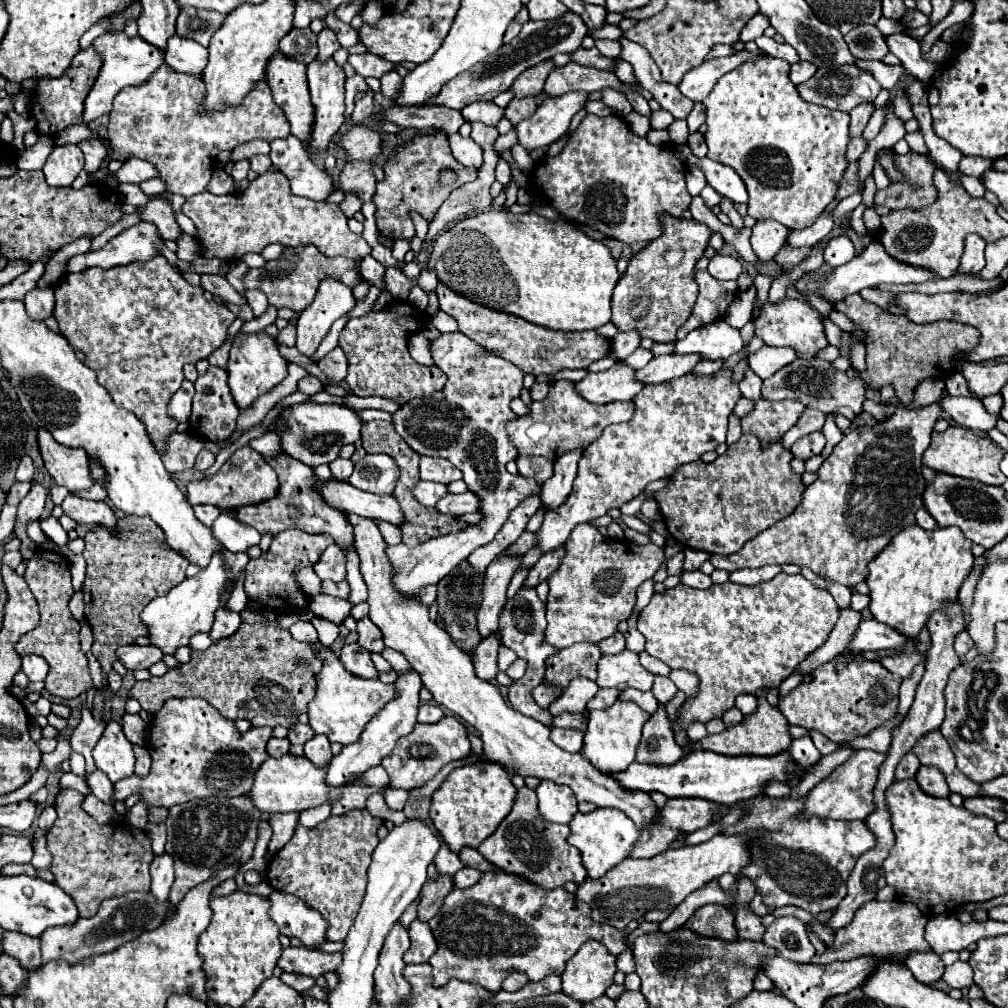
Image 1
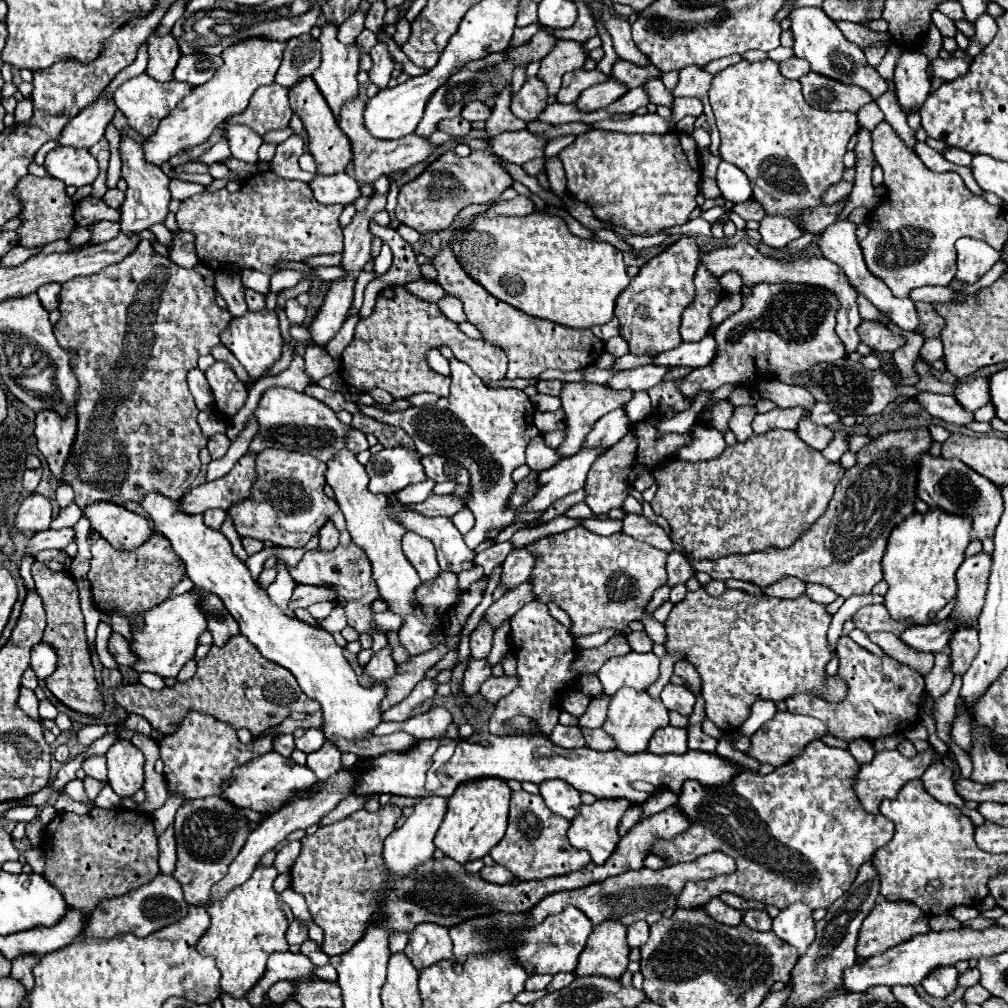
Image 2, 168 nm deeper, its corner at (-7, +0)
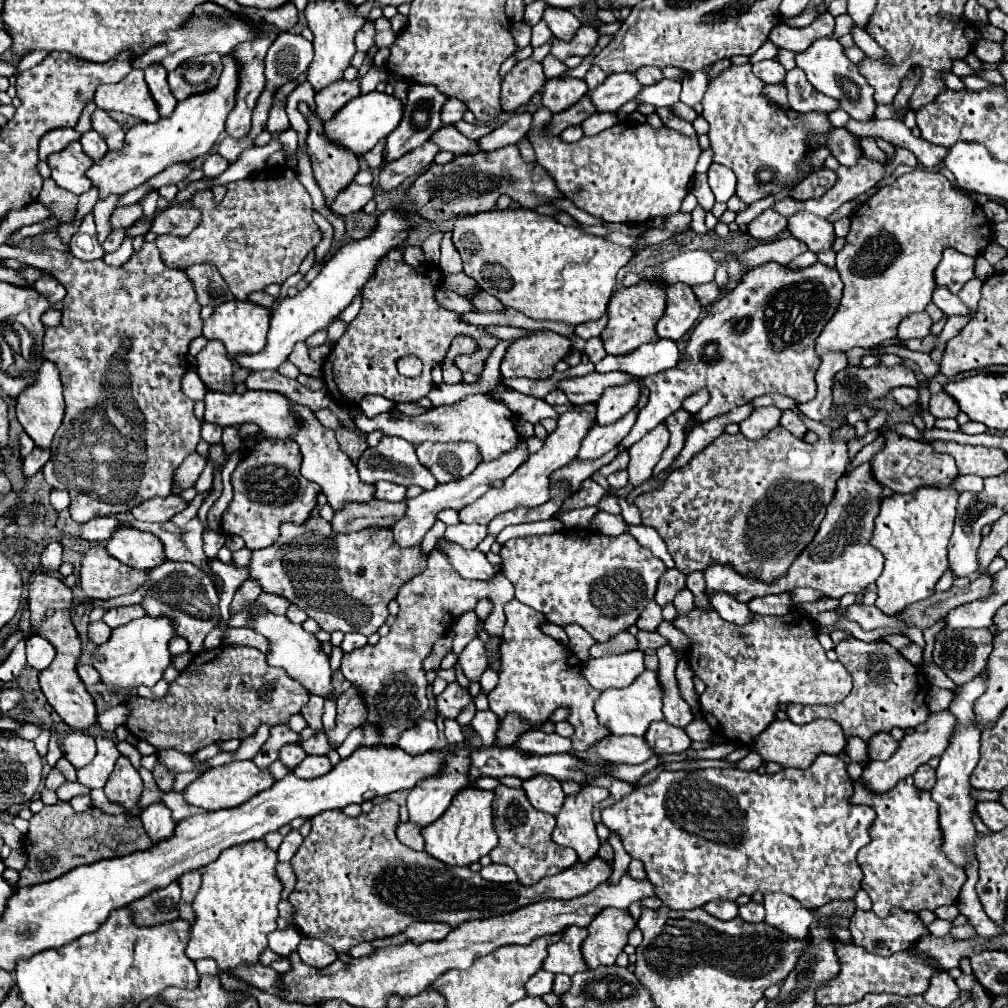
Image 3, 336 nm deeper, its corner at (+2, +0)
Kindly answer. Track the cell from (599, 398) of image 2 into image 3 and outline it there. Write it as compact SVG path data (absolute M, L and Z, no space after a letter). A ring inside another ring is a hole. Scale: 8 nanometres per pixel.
M591 403L575 407L575 411L563 413L557 421L557 429L553 433L549 433L549 437L545 439L545 445L537 453L533 453L511 477L507 477L499 489L489 489L477 501L463 507L459 511L459 521L489 525L491 519L495 519L497 515L511 511L515 507L521 507L521 505L537 507L537 505L547 503L549 501L549 475L555 469L567 465L569 461L573 461L577 457L581 439L587 433L587 427L591 427L591 423L595 423L595 415L591 415L591 413L595 413L595 405L591 405Z

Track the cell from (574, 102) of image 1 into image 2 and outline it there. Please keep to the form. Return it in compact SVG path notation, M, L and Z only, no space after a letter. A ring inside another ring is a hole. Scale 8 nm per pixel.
M610 79L606 83L600 83L600 85L594 85L594 87L588 87L576 101L576 107L578 111L584 111L584 113L592 113L592 111L598 111L602 107L608 107L612 101L620 99L620 95L624 95L628 89L626 85L622 85L620 81L616 79Z

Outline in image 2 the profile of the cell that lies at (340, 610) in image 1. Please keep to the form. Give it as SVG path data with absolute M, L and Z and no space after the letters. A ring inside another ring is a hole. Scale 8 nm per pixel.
M316 603L316 607L310 607L308 613L316 619L326 619L334 609L334 603Z

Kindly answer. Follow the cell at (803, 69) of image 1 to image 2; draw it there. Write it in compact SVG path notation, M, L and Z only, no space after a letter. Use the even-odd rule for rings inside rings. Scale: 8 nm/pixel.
M790 57L790 59L780 63L780 71L788 79L800 79L800 77L810 73L810 65L800 57Z

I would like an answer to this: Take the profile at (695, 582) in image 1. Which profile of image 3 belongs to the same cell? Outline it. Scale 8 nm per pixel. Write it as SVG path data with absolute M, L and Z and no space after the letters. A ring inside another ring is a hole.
M711 595L709 601L711 601L713 609L719 613L719 617L727 623L743 627L753 621L753 613L749 611L749 607L745 603L731 599L731 595Z

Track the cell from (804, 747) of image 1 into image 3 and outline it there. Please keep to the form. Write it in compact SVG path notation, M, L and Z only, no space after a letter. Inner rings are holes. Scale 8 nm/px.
M819 755L819 759L807 767L807 769L783 769L773 775L761 775L757 771L741 771L741 769L699 769L699 771L661 771L653 781L647 785L635 787L629 795L625 795L621 801L617 801L611 807L605 807L601 811L603 825L617 833L625 851L633 857L643 861L647 879L655 883L657 897L671 909L695 909L703 907L705 903L713 899L727 899L735 901L739 895L753 895L757 889L761 893L771 891L783 891L791 897L795 897L803 907L817 909L833 899L853 899L855 893L861 889L861 867L857 863L857 851L869 843L869 827L873 823L871 819L871 807L857 807L849 803L849 795L853 793L853 781L847 775L847 765L839 755Z

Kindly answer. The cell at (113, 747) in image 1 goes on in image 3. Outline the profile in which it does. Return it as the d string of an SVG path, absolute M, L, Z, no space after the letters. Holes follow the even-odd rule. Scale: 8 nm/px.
M119 757L115 763L115 769L111 777L105 783L105 793L111 803L117 803L125 809L127 815L139 817L139 801L141 801L143 781L139 777L139 771L129 763L127 757Z

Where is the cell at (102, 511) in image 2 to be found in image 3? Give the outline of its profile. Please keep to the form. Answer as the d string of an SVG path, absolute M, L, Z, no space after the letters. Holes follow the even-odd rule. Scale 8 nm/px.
M119 527L107 541L107 553L133 569L149 569L165 561L165 549L159 537L131 527Z

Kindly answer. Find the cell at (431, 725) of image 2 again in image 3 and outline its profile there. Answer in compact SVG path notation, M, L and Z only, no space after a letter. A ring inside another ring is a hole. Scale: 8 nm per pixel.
M421 719L411 731L405 731L399 739L399 745L409 755L423 755L433 749L437 743L437 725L435 721Z

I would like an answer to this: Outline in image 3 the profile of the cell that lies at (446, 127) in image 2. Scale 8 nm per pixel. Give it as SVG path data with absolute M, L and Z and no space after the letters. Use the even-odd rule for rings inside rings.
M459 121L459 123L455 123L455 127L467 137L467 139L481 139L483 135L487 135L487 133L491 133L493 131L493 127L489 127L489 125L479 125L479 123L465 123L465 121Z

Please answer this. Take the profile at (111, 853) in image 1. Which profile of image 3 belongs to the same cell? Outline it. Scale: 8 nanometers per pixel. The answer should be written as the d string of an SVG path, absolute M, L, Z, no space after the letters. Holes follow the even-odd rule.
M67 801L55 805L45 805L29 821L29 831L25 837L25 853L29 857L23 871L19 871L17 885L37 885L65 875L79 865L91 865L101 859L125 857L133 851L143 851L151 847L153 841L147 837L141 819L129 815L109 815L101 809L89 807L83 813L75 813Z

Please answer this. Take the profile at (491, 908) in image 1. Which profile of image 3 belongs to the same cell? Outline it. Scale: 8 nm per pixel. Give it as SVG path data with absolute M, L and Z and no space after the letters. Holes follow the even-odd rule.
M569 927L563 935L563 939L557 945L549 945L549 957L543 963L543 969L549 973L565 973L565 975L575 975L579 971L587 971L583 953L581 953L581 943L587 937L587 929L581 927Z

